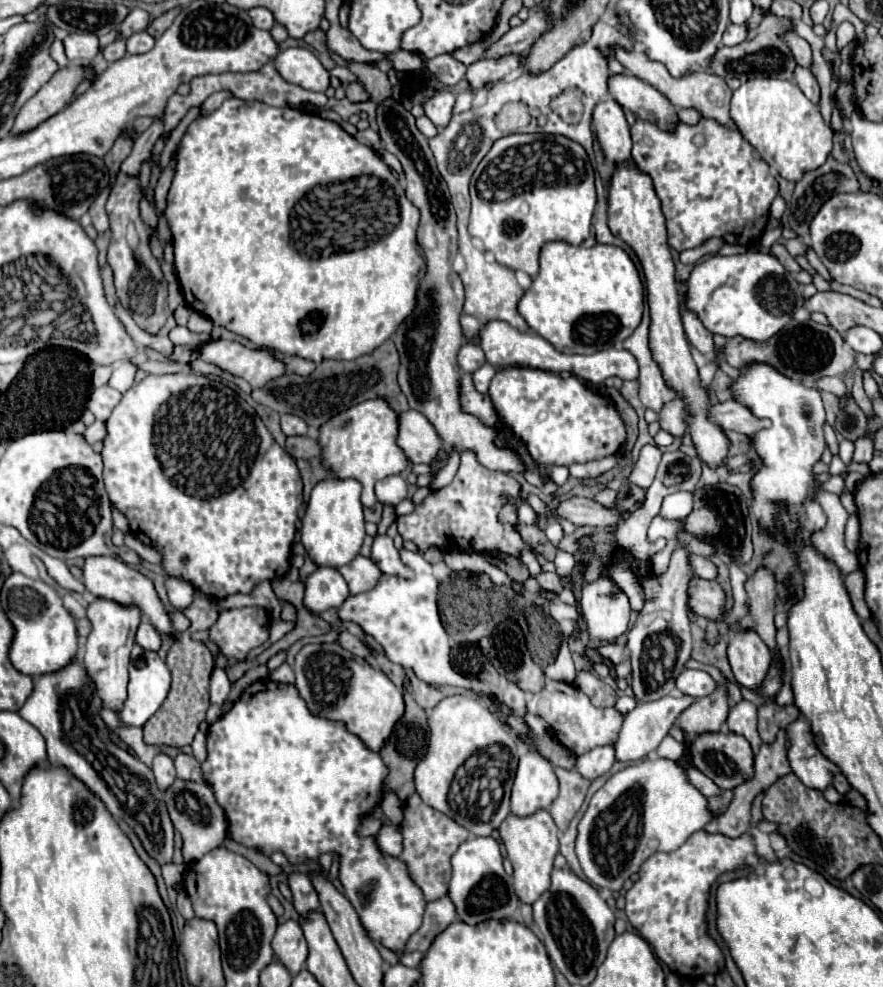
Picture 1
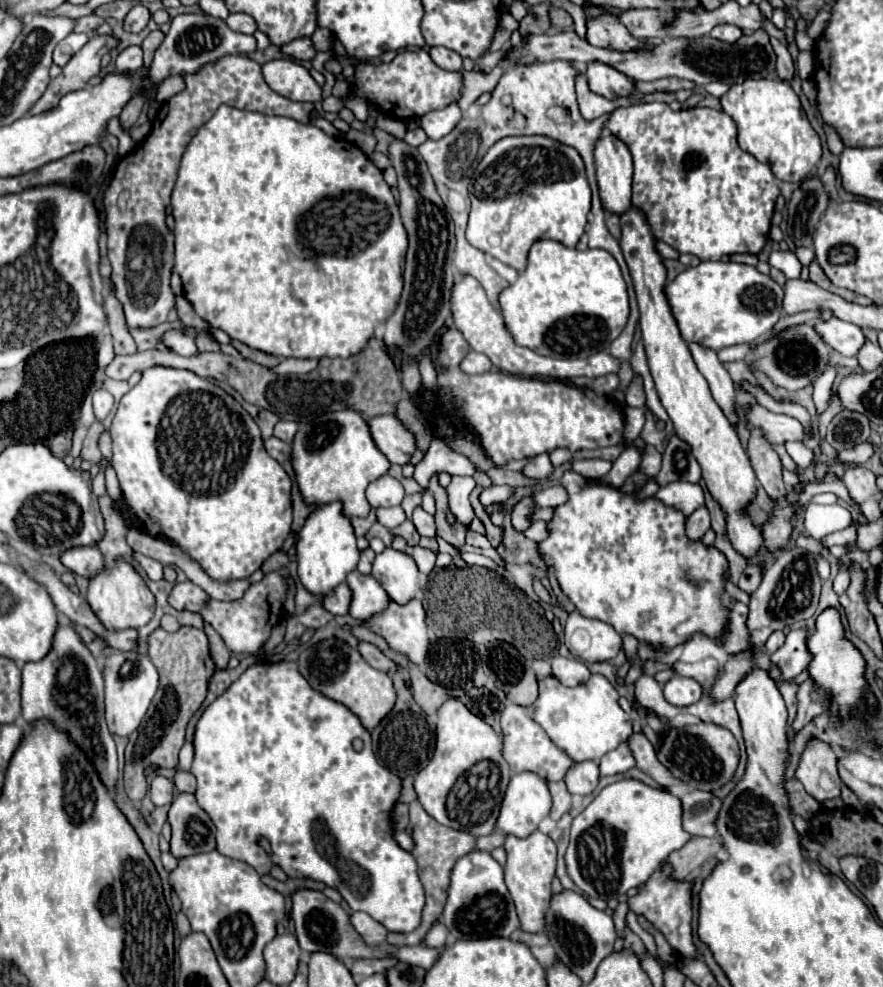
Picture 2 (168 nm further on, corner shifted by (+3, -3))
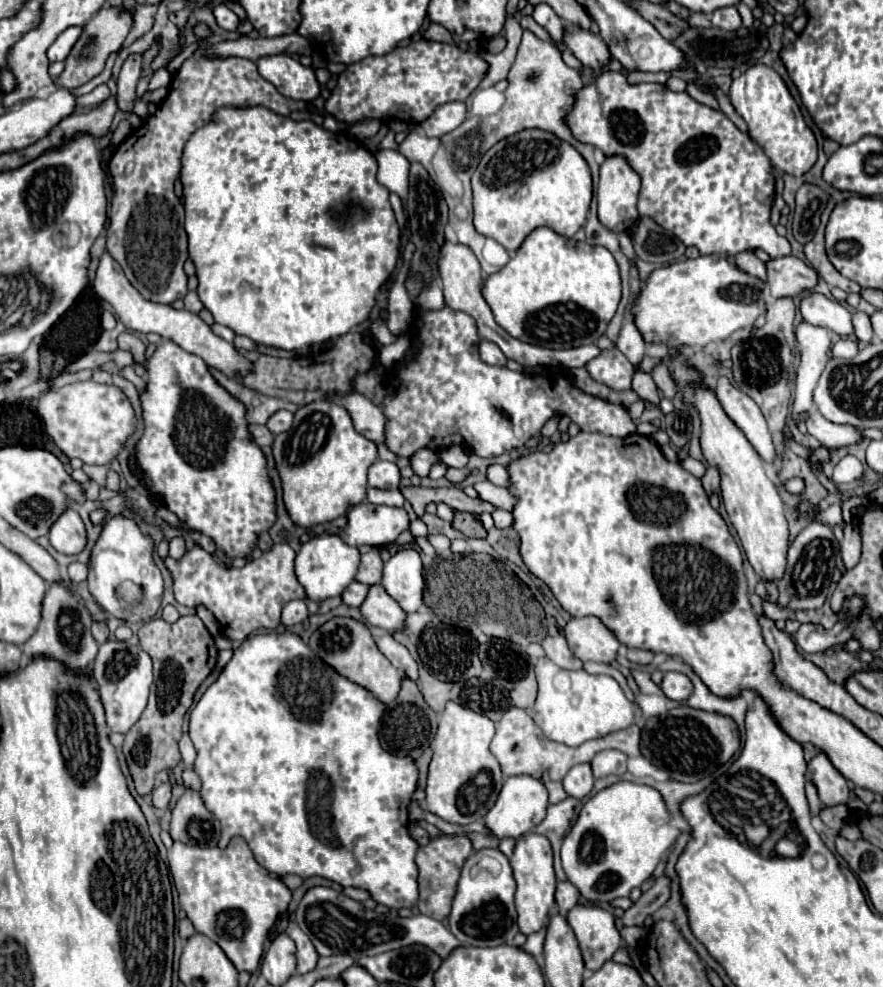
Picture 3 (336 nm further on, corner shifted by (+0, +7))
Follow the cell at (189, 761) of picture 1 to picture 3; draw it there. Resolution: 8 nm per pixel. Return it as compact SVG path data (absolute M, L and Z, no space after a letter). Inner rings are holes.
M185 769L183 771L183 785L193 789L193 791L199 791L201 789L201 779L197 777L197 773L193 769Z

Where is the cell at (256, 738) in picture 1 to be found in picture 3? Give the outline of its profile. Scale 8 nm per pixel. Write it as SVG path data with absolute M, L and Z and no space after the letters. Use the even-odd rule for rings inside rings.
M283 631L283 633L257 633L247 637L235 651L231 661L223 667L221 675L215 683L209 685L209 689L203 693L195 709L191 711L189 721L189 737L197 749L195 759L195 773L201 777L201 797L205 807L219 819L221 823L221 841L219 847L225 849L229 845L229 839L239 835L247 841L251 853L255 855L255 861L265 867L269 873L275 873L279 877L285 877L289 873L295 873L303 879L311 875L325 877L329 881L335 881L343 887L359 887L371 893L371 897L387 905L389 909L401 909L401 907L413 907L417 903L417 865L415 865L415 853L419 845L409 835L409 803L417 789L417 765L413 759L391 755L379 745L379 723L381 715L385 711L385 703L375 699L371 691L365 687L359 687L357 683L351 683L347 677L339 675L333 667L327 667L315 651L295 633Z

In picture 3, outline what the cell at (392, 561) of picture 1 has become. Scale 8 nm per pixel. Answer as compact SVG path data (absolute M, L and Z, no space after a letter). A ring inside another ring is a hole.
M415 549L397 551L383 569L383 589L405 613L415 613L423 605L423 565Z

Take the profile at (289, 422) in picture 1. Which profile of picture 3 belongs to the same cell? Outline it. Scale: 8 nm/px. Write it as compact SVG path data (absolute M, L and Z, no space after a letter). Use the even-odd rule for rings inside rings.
M277 411L275 415L271 415L271 419L265 423L267 425L267 429L273 433L273 435L277 435L277 433L283 433L283 431L287 431L289 427L291 427L291 423L293 423L293 413L289 413L289 411Z

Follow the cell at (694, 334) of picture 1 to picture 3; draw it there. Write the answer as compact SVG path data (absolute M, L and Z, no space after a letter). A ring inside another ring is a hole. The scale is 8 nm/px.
M725 377L719 379L715 393L727 417L745 433L745 437L749 439L753 449L759 453L759 457L765 463L771 463L771 465L777 463L779 457L771 439L771 431L757 403L749 395L735 389Z

